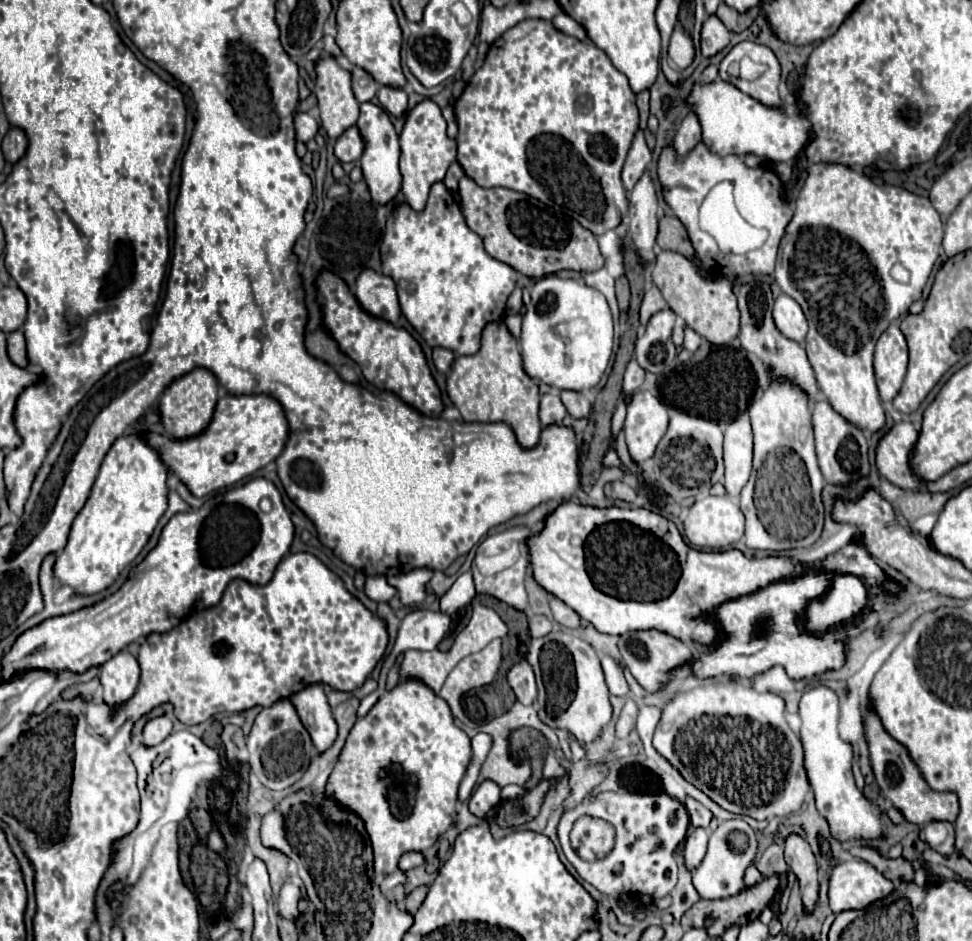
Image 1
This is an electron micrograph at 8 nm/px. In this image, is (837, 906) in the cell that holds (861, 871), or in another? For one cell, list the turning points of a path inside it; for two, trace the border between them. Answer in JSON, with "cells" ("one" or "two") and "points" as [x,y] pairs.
{"cells":"one","points":[[848,889]]}

